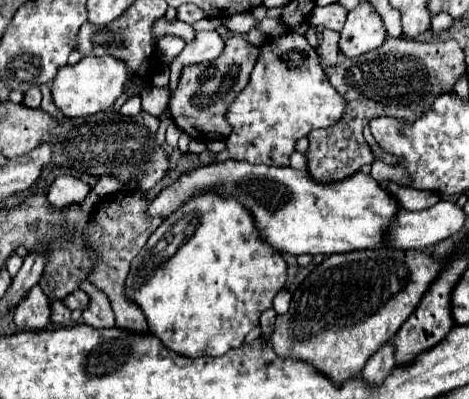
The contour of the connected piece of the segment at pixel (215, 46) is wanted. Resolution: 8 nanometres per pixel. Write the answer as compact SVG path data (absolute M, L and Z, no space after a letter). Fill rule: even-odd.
M198 31L194 41L170 63L170 91L174 91L182 67L188 63L210 63L224 51L224 39L216 31Z

